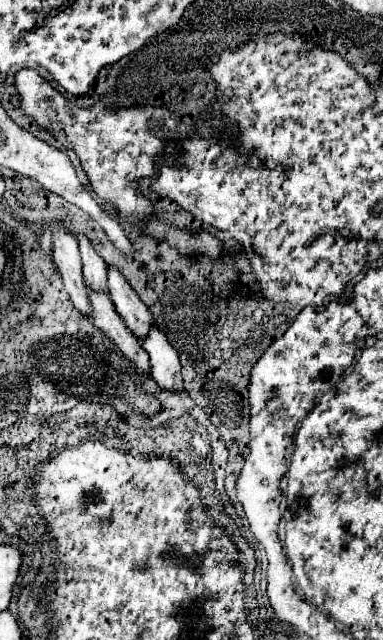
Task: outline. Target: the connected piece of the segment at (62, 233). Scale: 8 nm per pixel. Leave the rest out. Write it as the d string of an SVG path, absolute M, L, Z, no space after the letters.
M64 228L54 230L54 264L64 280L64 288L70 294L78 312L90 316L90 300L86 300L86 282L82 274L82 262L78 252L78 240Z

